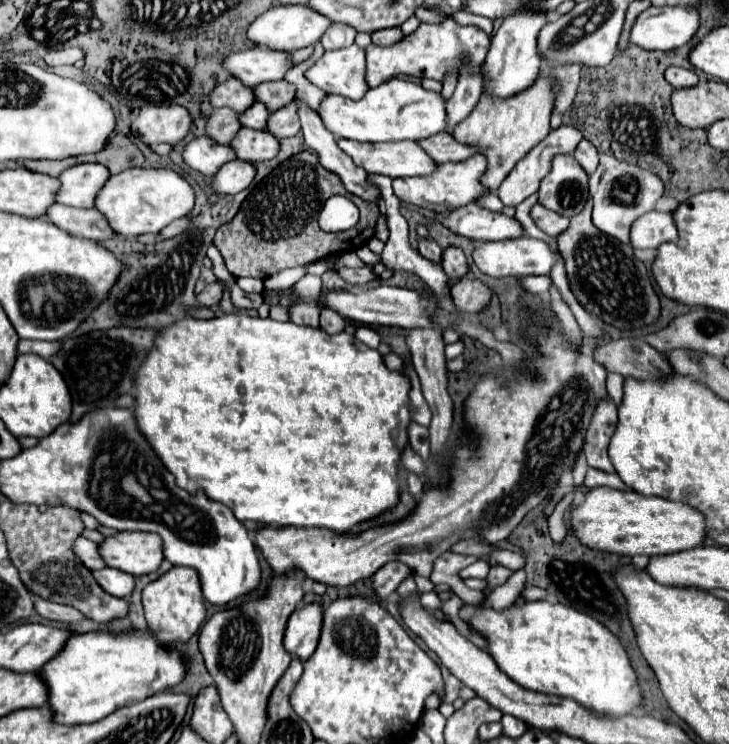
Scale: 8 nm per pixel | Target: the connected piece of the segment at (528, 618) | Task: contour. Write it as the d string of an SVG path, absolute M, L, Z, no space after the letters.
M544 599L528 601L524 605L514 603L506 607L504 611L494 611L486 607L484 603L478 603L474 605L474 613L466 623L470 625L470 629L474 629L486 639L488 653L496 661L498 669L524 689L570 697L594 709L596 713L602 713L608 717L622 717L626 713L632 713L640 705L640 689L638 689L636 675L624 647L602 623L588 617L586 613L580 613L576 609L570 609L568 605L550 603Z

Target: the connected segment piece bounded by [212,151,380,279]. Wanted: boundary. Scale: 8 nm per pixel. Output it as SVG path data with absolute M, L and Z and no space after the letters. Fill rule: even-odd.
M302 151L284 163L280 163L270 175L266 175L252 193L240 205L236 217L222 225L214 235L214 245L222 253L228 271L238 277L270 277L282 269L314 263L322 257L340 255L364 247L374 237L374 227L380 217L375 203L367 203L352 195L342 185L336 173L322 169L318 157L312 151ZM343 195L360 210L360 219L352 229L342 233L324 233L318 227L318 213L326 199Z

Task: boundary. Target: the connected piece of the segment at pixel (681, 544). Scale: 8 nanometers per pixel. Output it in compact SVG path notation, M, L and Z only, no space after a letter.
M594 487L584 495L584 501L570 511L568 525L574 533L574 537L590 549L614 553L620 557L634 557L634 555L654 557L654 555L678 553L678 551L692 549L696 545L700 545L706 537L706 521L702 521L702 519L704 517L696 509L688 509L686 503L682 505L680 501L668 501L662 497L646 497L646 495L640 495L636 491L618 491L618 489L610 489L610 487Z

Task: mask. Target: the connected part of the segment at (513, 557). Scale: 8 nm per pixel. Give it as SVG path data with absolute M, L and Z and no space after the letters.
M508 549L494 551L494 553L492 553L492 557L494 557L500 565L504 565L504 567L508 567L508 569L512 569L512 571L524 569L524 565L526 565L526 559L524 559L522 555L512 553L512 551L508 551Z

